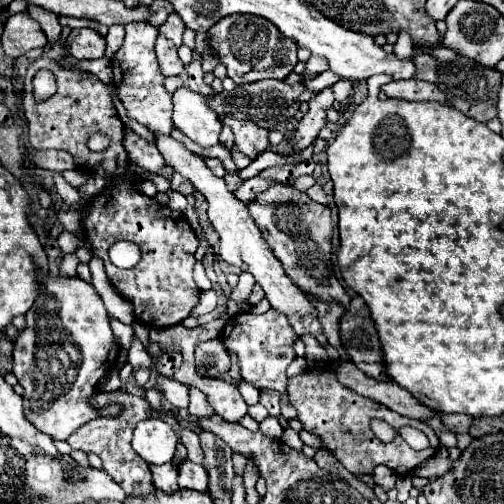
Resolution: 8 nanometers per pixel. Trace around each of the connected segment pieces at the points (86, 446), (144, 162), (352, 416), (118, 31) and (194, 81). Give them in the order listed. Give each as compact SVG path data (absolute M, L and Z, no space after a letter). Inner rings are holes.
M113 391L113 393L99 393L97 397L97 405L101 409L105 409L107 405L111 403L117 403L121 405L121 413L115 415L115 417L97 417L85 425L81 425L69 439L67 443L73 447L73 449L81 449L85 453L93 451L101 457L103 461L103 469L123 487L123 491L129 495L129 497L149 497L155 487L153 487L153 481L151 481L151 471L149 471L149 465L133 451L131 447L131 435L133 435L133 427L139 423L139 421L145 421L151 417L151 407L149 403L143 399L143 397L135 397L135 395L129 395L129 393L119 393L119 391Z
M127 129L125 133L125 141L123 141L125 149L127 149L127 155L131 161L135 161L137 165L145 167L147 171L153 171L153 173L159 173L167 167L163 155L155 149L155 145L147 143L145 139L141 139L137 133L133 133L131 129Z
M331 365L309 367L301 375L291 377L289 385L287 385L287 395L289 395L289 401L293 403L293 407L297 409L297 419L303 423L303 427L307 431L319 435L321 441L323 441L323 447L329 449L343 463L343 467L347 471L351 471L351 473L371 475L377 465L387 465L395 473L407 475L407 473L411 473L413 467L417 467L419 463L423 463L429 457L433 457L437 453L439 445L441 445L439 437L435 435L435 431L425 421L415 421L415 419L407 419L403 415L397 415L395 411L389 411L387 407L379 405L377 401L365 399L359 393L355 393L353 389L341 385L337 375L333 373ZM371 417L383 419L395 429L399 429L403 425L411 425L415 429L425 431L425 435L431 439L429 449L415 451L399 435L391 443L379 441L373 435L373 431L369 429L369 419Z
M113 25L113 27L109 27L109 33L107 33L107 53L105 53L105 57L113 57L115 53L117 53L117 49L121 47L121 43L123 43L123 27L121 25Z
M193 51L193 59L187 65L187 85L191 91L199 95L213 95L213 89L203 81L203 71L201 71L201 55Z

